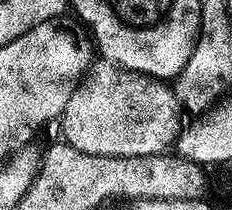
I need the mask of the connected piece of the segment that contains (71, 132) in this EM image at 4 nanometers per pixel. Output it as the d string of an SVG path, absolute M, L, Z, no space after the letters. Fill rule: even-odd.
M96 63L80 79L62 114L63 140L86 155L154 155L169 152L182 130L182 102L167 80L111 63Z

